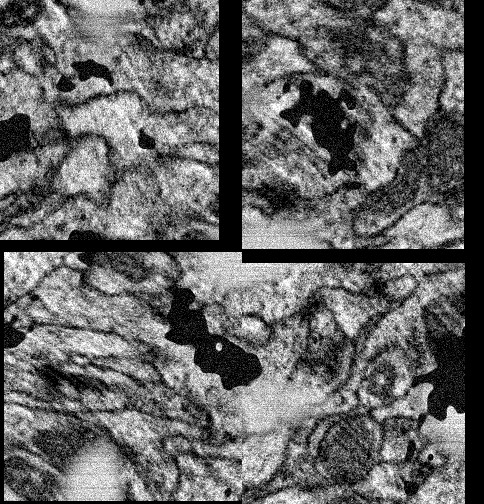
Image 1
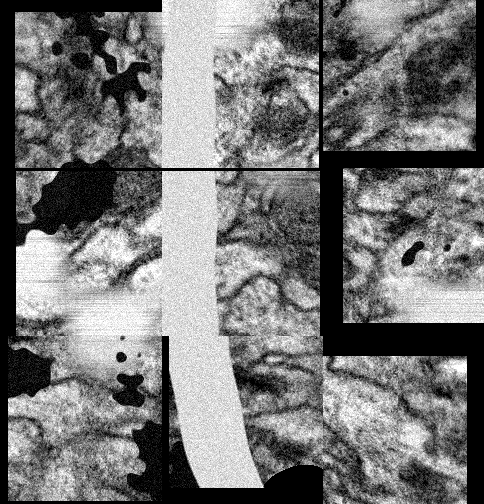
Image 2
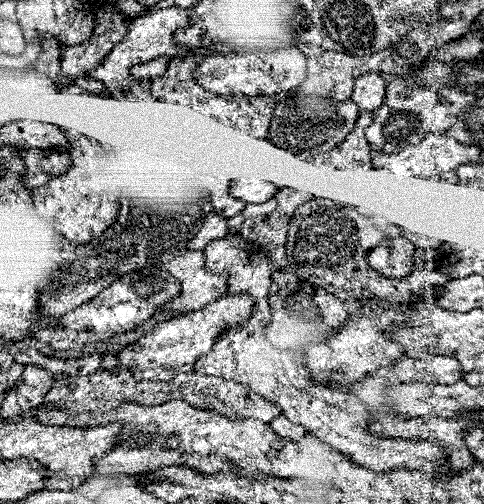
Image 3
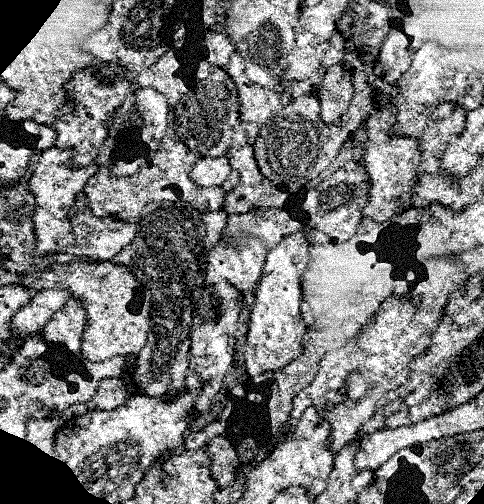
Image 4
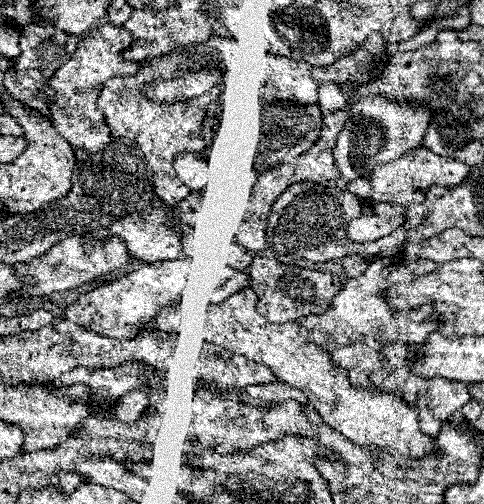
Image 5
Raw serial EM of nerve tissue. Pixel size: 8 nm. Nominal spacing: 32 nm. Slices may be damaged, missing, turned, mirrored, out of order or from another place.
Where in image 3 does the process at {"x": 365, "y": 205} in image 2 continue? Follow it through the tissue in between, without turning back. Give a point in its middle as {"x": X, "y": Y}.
{"x": 394, "y": 258}

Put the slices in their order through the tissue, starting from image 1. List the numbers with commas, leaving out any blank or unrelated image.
1, 2, 5, 4, 3

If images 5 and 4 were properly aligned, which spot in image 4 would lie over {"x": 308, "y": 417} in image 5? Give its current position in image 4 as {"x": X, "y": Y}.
{"x": 449, "y": 265}

